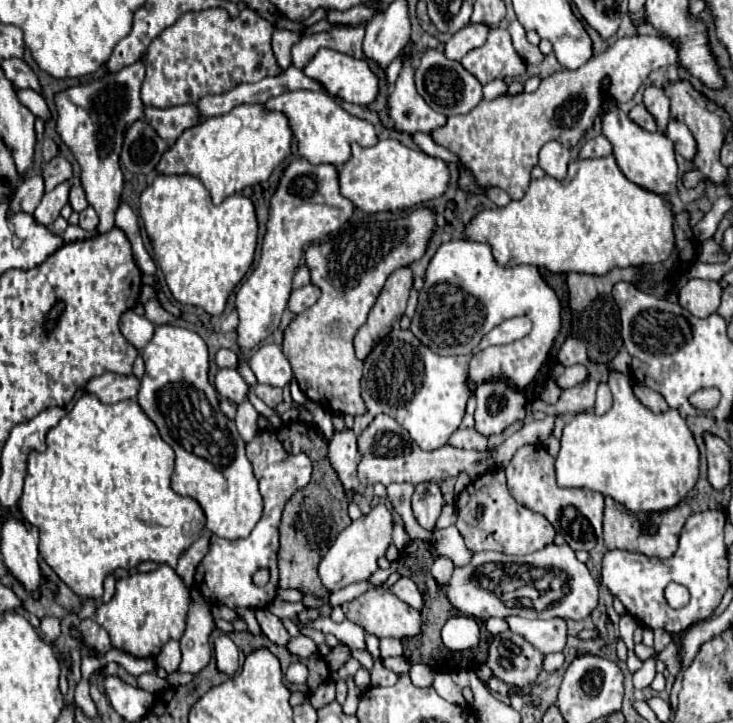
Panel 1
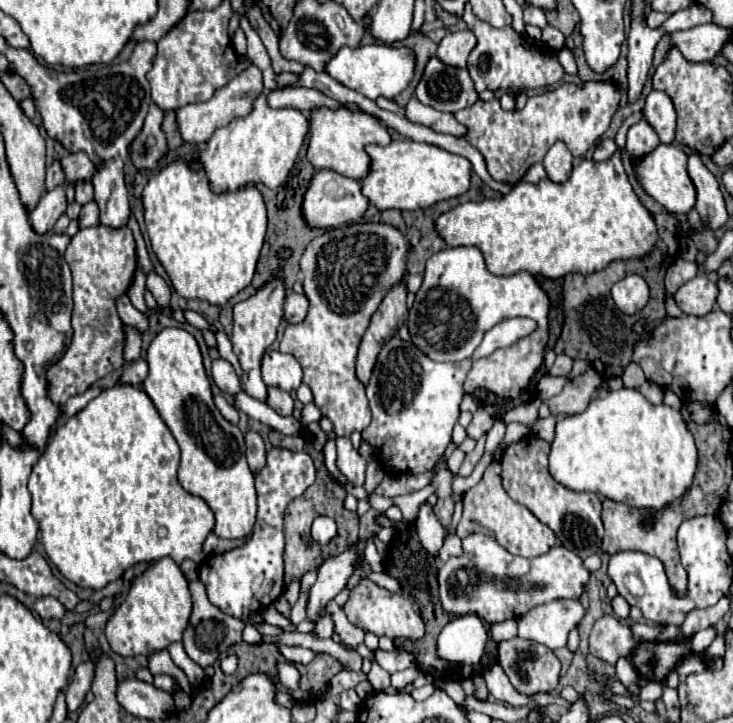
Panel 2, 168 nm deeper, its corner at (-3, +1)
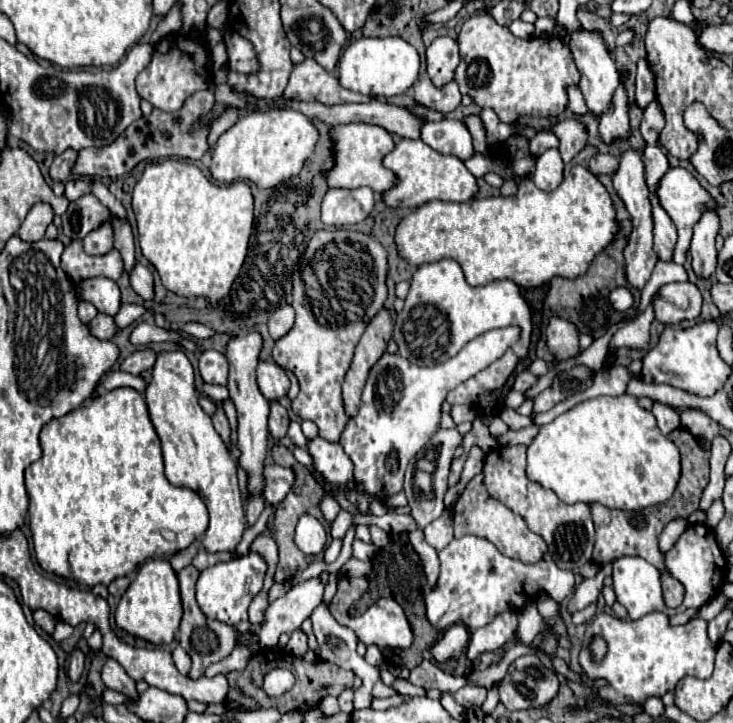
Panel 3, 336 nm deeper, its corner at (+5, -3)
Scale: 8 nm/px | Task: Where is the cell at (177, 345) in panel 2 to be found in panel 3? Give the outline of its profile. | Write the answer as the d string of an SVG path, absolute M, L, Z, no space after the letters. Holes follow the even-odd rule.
M159 352L149 386L145 390L151 422L161 438L165 476L173 486L195 490L207 510L209 528L203 536L203 548L209 552L233 552L245 530L245 512L237 482L237 464L231 460L211 418L197 404L193 368L183 352Z

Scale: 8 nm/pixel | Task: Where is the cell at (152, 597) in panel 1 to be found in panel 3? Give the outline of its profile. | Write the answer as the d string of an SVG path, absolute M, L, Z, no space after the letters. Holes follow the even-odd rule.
M163 558L147 560L119 600L119 606L115 610L117 626L133 636L153 642L155 646L167 646L173 642L175 632L179 630L179 620L181 620L181 598L175 570L171 568L169 560Z

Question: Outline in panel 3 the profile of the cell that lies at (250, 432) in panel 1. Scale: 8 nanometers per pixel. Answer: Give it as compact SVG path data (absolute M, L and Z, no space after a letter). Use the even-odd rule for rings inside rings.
M257 496L257 498L251 498L251 502L247 502L245 506L245 518L247 518L247 526L253 526L259 518L259 514L263 512L265 508L265 498L263 496Z

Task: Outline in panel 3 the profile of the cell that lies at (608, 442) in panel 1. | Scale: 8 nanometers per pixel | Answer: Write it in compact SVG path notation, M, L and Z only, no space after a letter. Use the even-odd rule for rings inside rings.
M631 394L623 396L597 396L579 402L571 410L557 416L553 422L539 428L537 436L527 446L527 478L553 490L563 502L575 504L599 502L617 510L641 510L661 504L671 498L681 474L679 450L667 440L655 422L655 416L637 404Z

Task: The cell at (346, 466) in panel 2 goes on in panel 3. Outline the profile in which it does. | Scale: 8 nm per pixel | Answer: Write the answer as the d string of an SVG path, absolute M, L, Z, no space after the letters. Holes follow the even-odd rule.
M317 436L309 440L307 452L327 482L347 486L353 480L353 462L349 462L349 456L339 442L329 442Z

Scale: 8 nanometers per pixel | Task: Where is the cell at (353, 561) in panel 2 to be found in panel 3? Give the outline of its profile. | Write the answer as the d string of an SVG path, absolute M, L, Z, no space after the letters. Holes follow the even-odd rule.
M311 578L293 586L285 596L271 602L265 610L261 628L259 628L259 644L261 648L275 648L277 638L287 632L295 632L305 618L321 604L323 600L323 584L319 578Z

